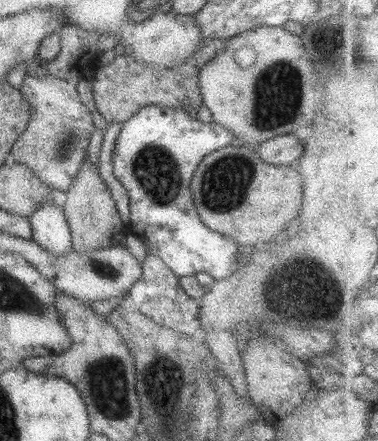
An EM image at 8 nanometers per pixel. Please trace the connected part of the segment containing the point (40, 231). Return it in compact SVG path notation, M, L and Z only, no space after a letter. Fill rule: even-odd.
M54 203L37 205L28 221L31 240L51 255L65 255L71 251L71 235L61 206Z

